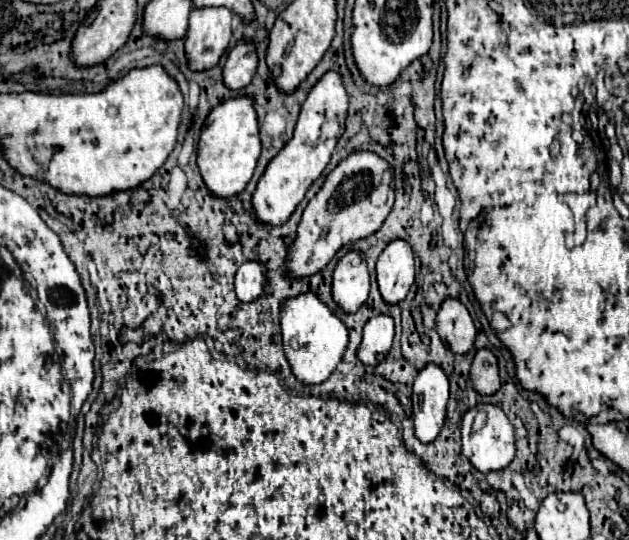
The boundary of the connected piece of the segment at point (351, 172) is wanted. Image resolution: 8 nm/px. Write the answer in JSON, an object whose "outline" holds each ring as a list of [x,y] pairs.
{"outline":[[[356,151],[340,161],[340,165],[326,177],[322,189],[304,209],[302,221],[298,225],[298,237],[290,247],[286,259],[290,277],[308,277],[312,273],[318,273],[328,265],[328,261],[342,245],[370,237],[382,227],[394,205],[394,191],[388,191],[384,201],[370,201],[370,195],[382,183],[386,169],[390,169],[388,161],[380,159],[372,151]]]}

